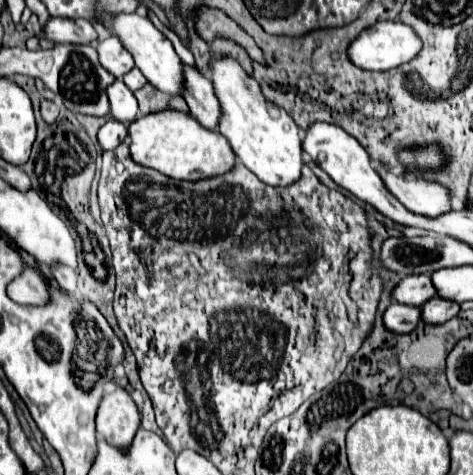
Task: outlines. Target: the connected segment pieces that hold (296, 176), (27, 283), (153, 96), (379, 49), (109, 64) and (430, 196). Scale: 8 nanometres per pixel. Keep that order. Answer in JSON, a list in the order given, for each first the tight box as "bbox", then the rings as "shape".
[{"bbox":[210,58,304,186],"shape":[[[212,58],[210,74],[222,106],[218,128],[220,134],[228,138],[238,160],[268,186],[290,186],[300,180],[304,164],[302,136],[298,124],[288,116],[288,112],[264,100],[258,82],[248,76],[234,58]]]},{"bbox":[6,240,50,304],"shape":[[[6,240],[6,244],[18,252],[22,256],[22,274],[16,276],[6,292],[8,296],[18,302],[18,304],[48,304],[50,302],[50,286],[46,282],[46,276],[40,268],[40,264],[36,264],[36,260],[26,252],[26,250],[20,250],[12,240]]]},{"bbox":[136,86,188,114],"shape":[[[144,86],[140,92],[136,92],[140,112],[142,114],[152,114],[152,112],[162,112],[162,110],[180,110],[188,114],[188,106],[180,98],[168,98],[168,94],[160,94],[158,90],[152,90],[152,86]]]},{"bbox":[348,22,422,70],"shape":[[[376,22],[352,42],[348,56],[356,66],[364,70],[392,70],[396,66],[414,60],[420,54],[420,50],[422,50],[422,40],[416,34],[416,30],[412,30],[412,26],[402,22]]]},{"bbox":[96,36,134,80],"shape":[[[116,36],[100,40],[96,50],[98,50],[98,56],[100,56],[100,64],[110,74],[114,74],[118,80],[122,80],[122,76],[134,68],[132,54],[128,54],[128,50],[124,50],[120,38],[116,38]]]},{"bbox":[380,166,452,216],"shape":[[[382,166],[380,176],[384,178],[388,190],[408,208],[416,214],[424,216],[436,216],[442,212],[452,210],[450,208],[450,194],[444,186],[436,182],[428,182],[424,178],[404,178],[388,174],[388,170]]]}]

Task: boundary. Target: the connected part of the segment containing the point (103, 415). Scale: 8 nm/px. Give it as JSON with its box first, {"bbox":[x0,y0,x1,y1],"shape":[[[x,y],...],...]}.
{"bbox":[96,388,140,448],"shape":[[[124,388],[102,396],[96,412],[96,430],[112,446],[128,448],[140,428],[140,412]]]}

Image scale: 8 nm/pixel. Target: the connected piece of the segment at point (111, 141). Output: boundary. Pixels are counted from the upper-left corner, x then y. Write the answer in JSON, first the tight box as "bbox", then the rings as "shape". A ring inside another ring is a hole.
{"bbox":[98,118,126,152],"shape":[[[110,118],[98,132],[98,144],[104,152],[114,150],[124,138],[126,138],[126,126],[116,122],[114,118]]]}

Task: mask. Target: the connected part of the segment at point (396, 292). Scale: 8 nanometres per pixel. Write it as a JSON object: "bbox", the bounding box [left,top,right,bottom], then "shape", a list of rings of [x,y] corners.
{"bbox":[390,276,436,306],"shape":[[[428,276],[402,278],[390,294],[392,302],[406,304],[406,306],[422,306],[424,302],[428,302],[428,298],[434,296],[436,290],[432,290],[432,282],[428,282]]]}

